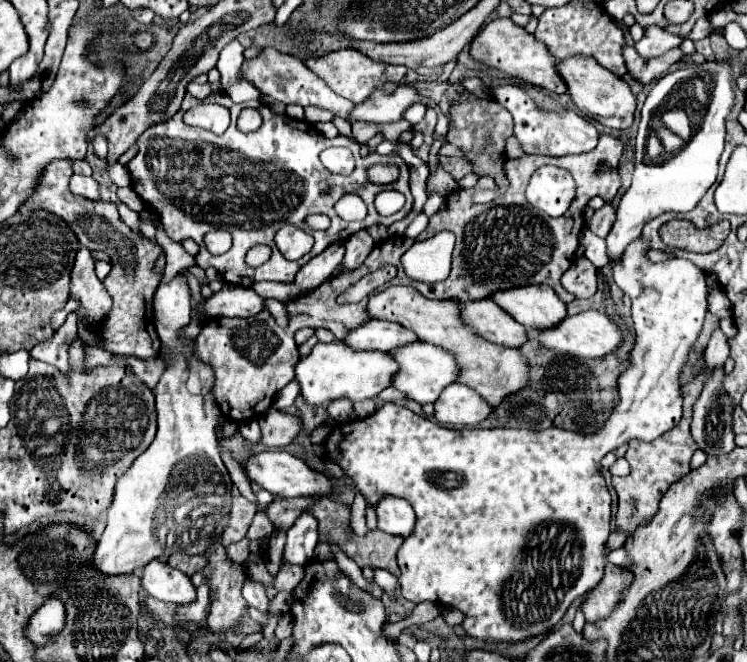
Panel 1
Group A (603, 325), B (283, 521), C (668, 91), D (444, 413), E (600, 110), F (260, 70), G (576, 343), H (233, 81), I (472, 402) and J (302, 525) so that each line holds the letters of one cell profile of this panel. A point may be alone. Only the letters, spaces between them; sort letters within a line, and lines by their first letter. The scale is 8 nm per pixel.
A G
B
C
D I
E
F
H
J

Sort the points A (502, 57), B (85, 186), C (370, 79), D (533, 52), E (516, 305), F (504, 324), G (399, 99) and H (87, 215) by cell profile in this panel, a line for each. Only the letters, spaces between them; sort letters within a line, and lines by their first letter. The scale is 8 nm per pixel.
A D
B
C
E
F
G
H

